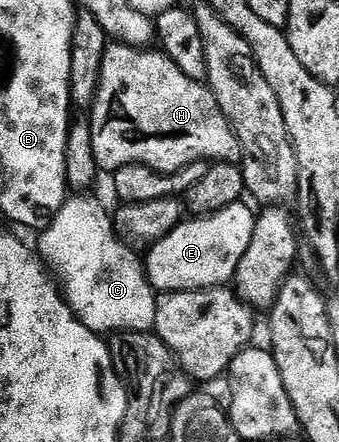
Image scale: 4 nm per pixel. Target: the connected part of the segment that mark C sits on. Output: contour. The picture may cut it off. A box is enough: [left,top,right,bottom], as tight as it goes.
[38,192,156,332]

